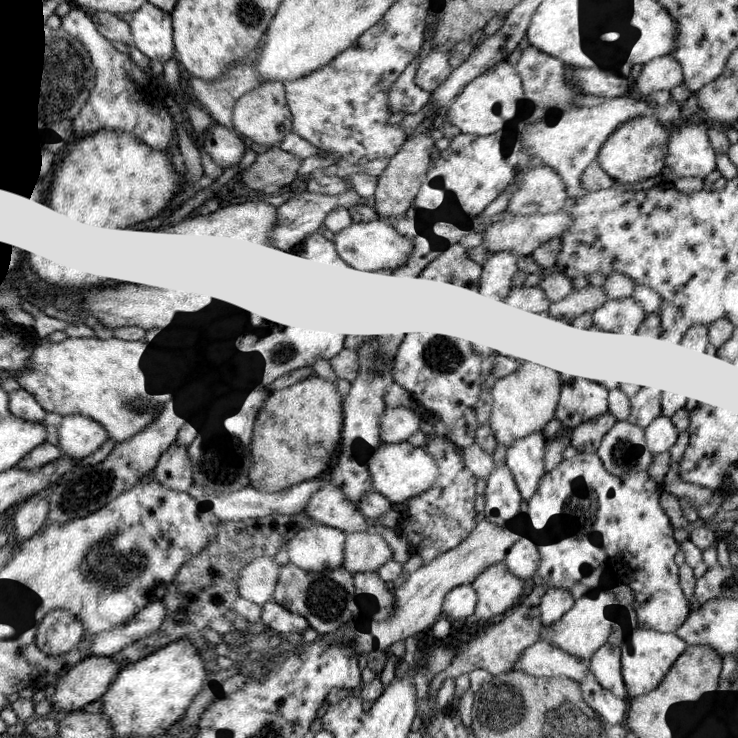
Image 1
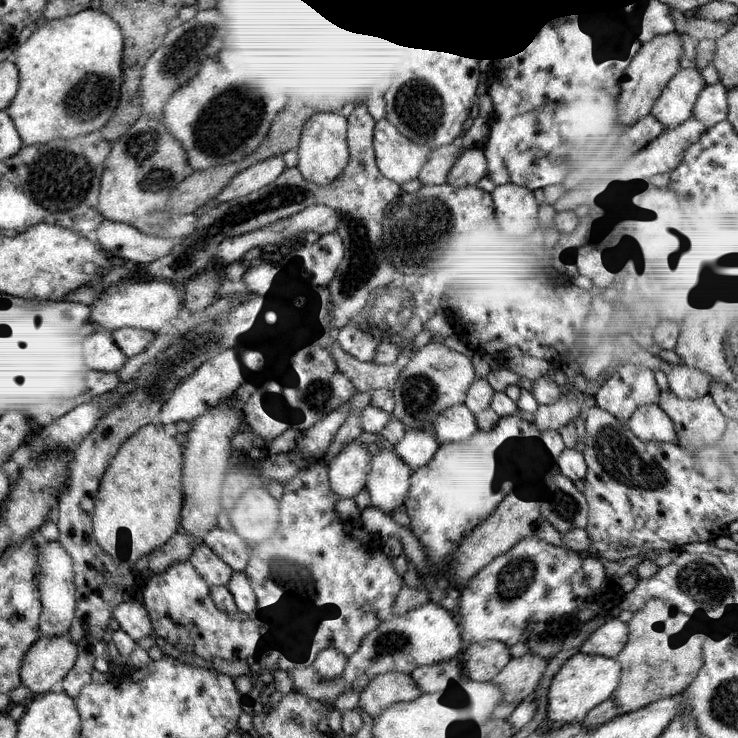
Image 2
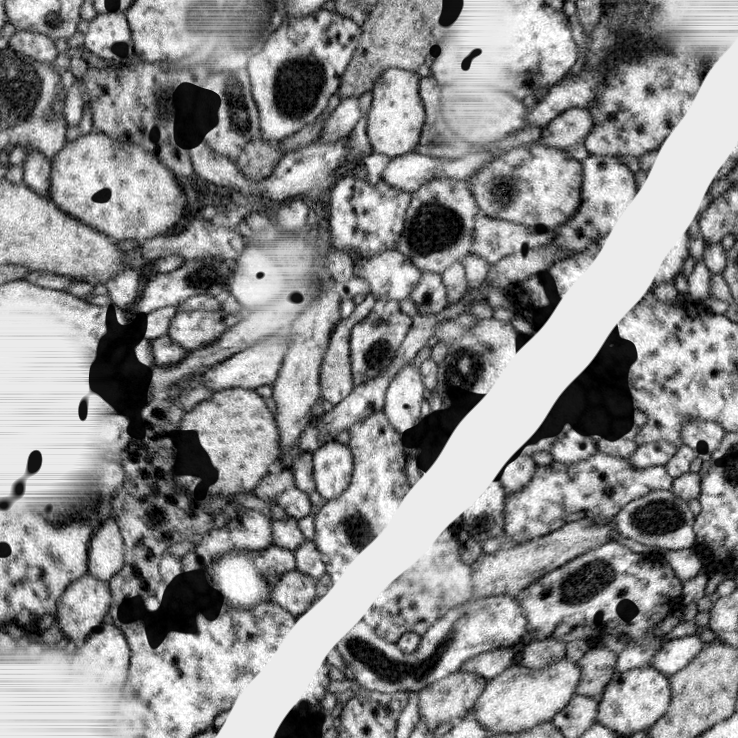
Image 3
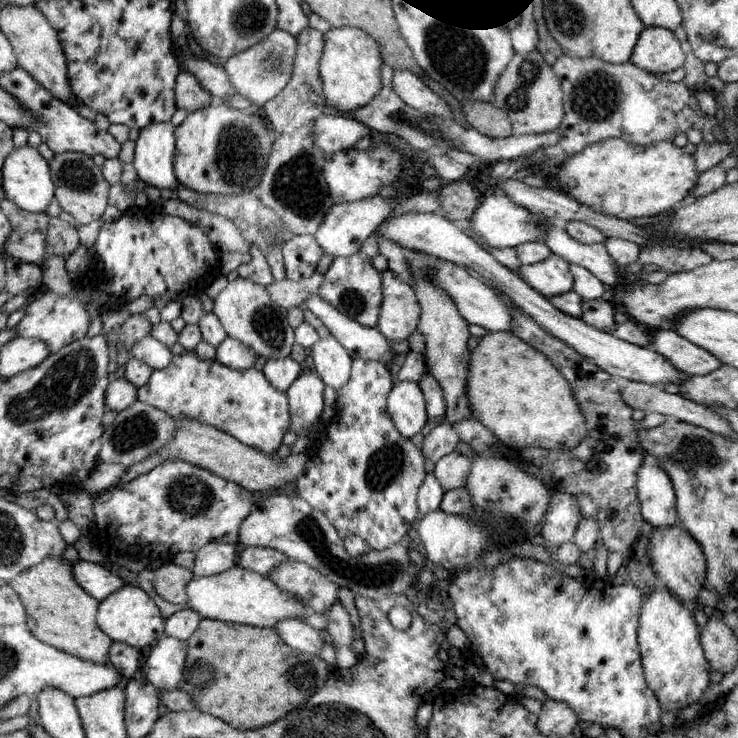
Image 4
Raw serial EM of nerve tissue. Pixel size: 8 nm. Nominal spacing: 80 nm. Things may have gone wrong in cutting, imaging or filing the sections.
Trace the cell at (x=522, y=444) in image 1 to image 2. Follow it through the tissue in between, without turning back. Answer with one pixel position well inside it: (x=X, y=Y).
(x=416, y=447)

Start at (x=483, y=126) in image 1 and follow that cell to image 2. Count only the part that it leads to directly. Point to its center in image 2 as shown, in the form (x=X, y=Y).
(x=322, y=156)

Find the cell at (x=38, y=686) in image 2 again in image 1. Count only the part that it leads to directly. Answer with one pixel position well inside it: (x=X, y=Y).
(x=85, y=683)

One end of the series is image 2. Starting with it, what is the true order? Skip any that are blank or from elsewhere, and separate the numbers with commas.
2, 4, 3, 1

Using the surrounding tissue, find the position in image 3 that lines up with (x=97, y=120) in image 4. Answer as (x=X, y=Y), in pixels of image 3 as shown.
(x=727, y=187)

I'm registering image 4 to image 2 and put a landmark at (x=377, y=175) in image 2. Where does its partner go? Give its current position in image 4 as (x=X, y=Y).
(x=289, y=87)

